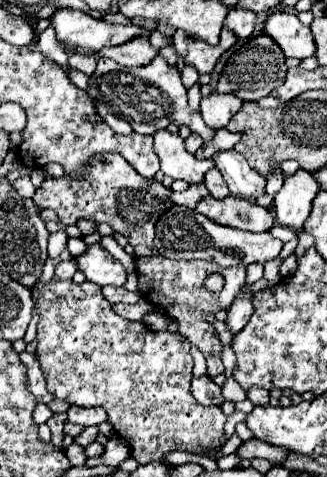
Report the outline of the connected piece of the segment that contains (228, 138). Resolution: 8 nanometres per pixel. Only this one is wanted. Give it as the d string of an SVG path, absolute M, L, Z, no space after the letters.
M218 129L216 135L214 135L208 143L204 143L202 149L198 149L198 151L194 153L194 157L196 157L196 159L210 159L210 157L212 157L214 153L218 153L218 151L234 149L234 145L236 145L238 141L240 141L240 139L238 139L236 133L230 133L228 129Z

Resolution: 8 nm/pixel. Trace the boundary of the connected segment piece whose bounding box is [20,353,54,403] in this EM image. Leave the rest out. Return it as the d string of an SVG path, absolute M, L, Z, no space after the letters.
M20 353L20 359L22 363L26 365L28 373L28 383L30 383L30 391L38 397L40 403L50 403L54 397L46 391L46 379L44 379L44 373L40 369L40 363L36 359L36 355L30 355L30 353Z

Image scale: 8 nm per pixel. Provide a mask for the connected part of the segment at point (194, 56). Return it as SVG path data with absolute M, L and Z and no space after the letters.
M224 29L220 33L220 43L212 47L212 45L208 45L204 41L198 41L198 39L186 35L184 31L176 31L172 41L174 41L172 43L174 49L184 59L184 63L192 65L198 71L198 75L204 75L204 73L210 73L214 69L218 57L236 43L236 37L234 37L232 31Z

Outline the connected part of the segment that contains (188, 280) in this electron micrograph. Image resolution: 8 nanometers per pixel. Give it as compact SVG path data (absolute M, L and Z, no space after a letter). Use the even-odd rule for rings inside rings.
M162 255L152 257L136 257L136 273L138 273L138 293L148 299L154 307L162 309L170 319L178 323L178 333L182 333L194 347L198 347L208 361L208 375L218 375L224 371L222 367L222 343L216 337L216 329L206 321L208 315L216 315L220 309L228 309L236 291L242 287L246 279L246 266L220 267L212 261L172 261ZM210 273L224 275L224 291L214 295L202 289L202 281Z

